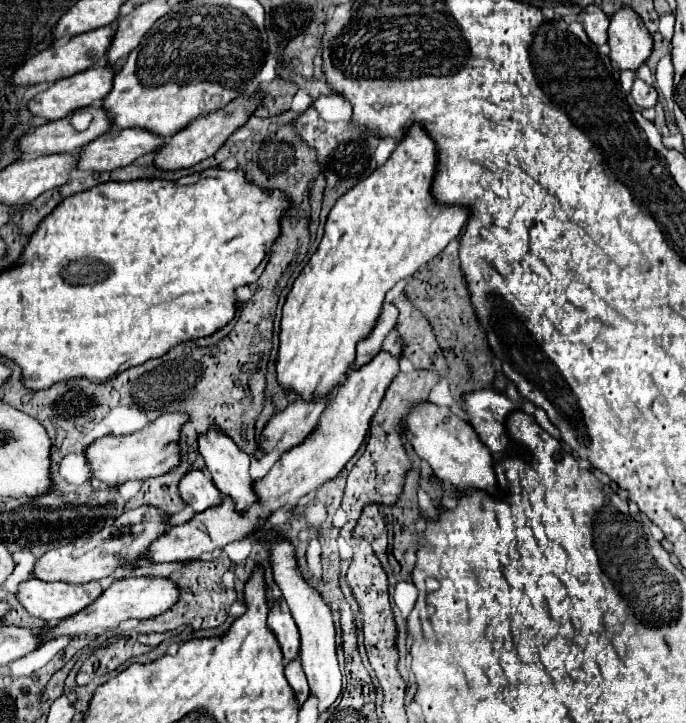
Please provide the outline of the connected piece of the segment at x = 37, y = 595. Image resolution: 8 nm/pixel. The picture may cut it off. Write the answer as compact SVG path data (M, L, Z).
M30 578L20 582L16 598L28 614L56 624L64 616L72 616L86 608L96 596L100 596L100 592L102 586L98 582L74 586L66 582L44 582Z

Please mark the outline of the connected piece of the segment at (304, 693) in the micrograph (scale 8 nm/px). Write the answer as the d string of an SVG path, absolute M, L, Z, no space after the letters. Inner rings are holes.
M294 660L292 664L286 666L286 678L288 678L288 684L292 686L294 690L294 696L296 696L296 702L302 706L308 698L308 682L306 682L306 676L300 668L300 660Z

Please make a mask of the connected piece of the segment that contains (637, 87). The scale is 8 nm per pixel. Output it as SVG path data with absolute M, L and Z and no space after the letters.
M636 80L632 86L632 98L640 108L652 108L658 102L658 92L644 80Z

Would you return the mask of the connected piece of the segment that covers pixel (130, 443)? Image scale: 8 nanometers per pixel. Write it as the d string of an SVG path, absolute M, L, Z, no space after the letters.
M164 414L150 422L146 428L126 434L126 436L104 436L94 440L84 456L92 472L92 482L102 482L108 488L124 484L128 480L146 480L160 476L168 470L172 470L180 460L180 448L178 448L178 432L180 424L184 424L186 416L182 414Z

